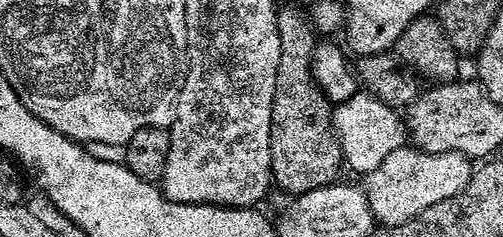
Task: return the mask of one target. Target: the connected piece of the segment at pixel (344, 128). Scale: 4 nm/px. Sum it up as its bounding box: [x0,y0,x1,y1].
[332,91,403,175]

